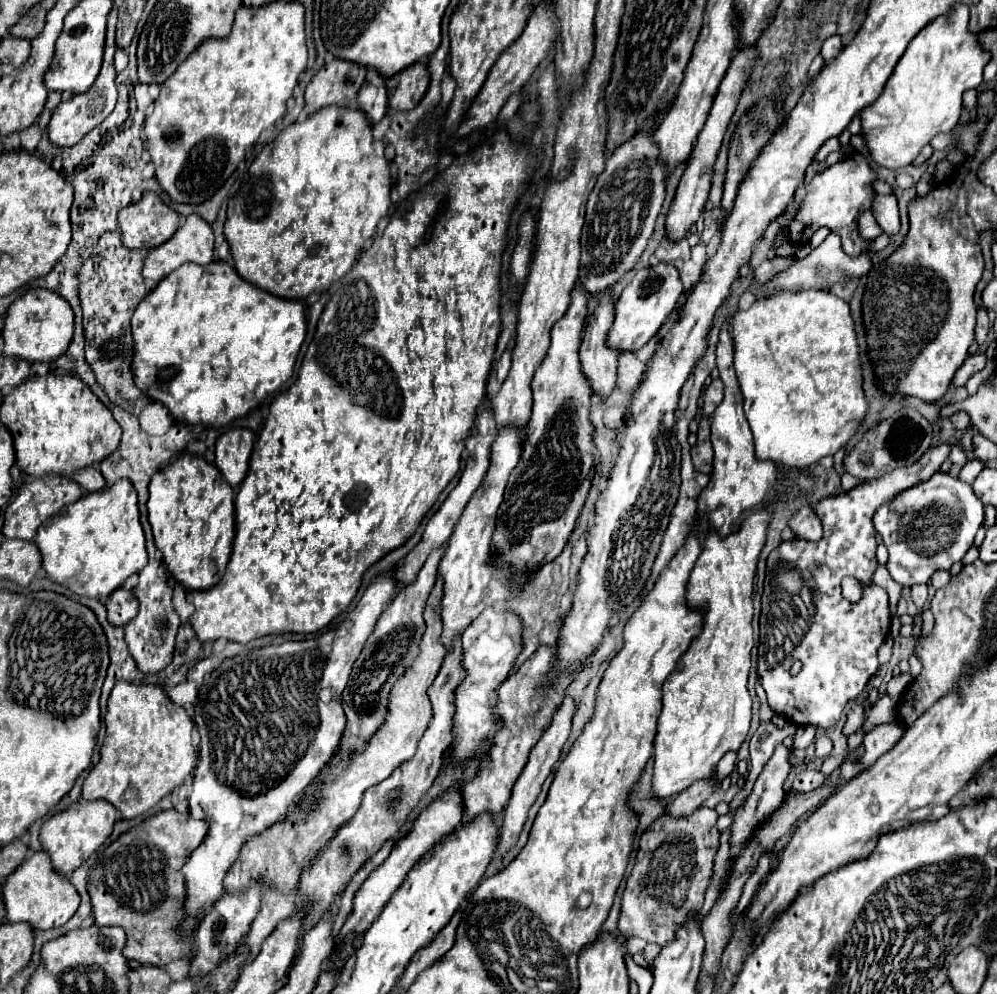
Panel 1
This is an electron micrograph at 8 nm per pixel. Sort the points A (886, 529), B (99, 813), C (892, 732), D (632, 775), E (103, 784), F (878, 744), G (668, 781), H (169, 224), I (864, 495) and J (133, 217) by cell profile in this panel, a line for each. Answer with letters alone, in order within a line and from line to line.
A
B
C F
D
E
G
H J
I

